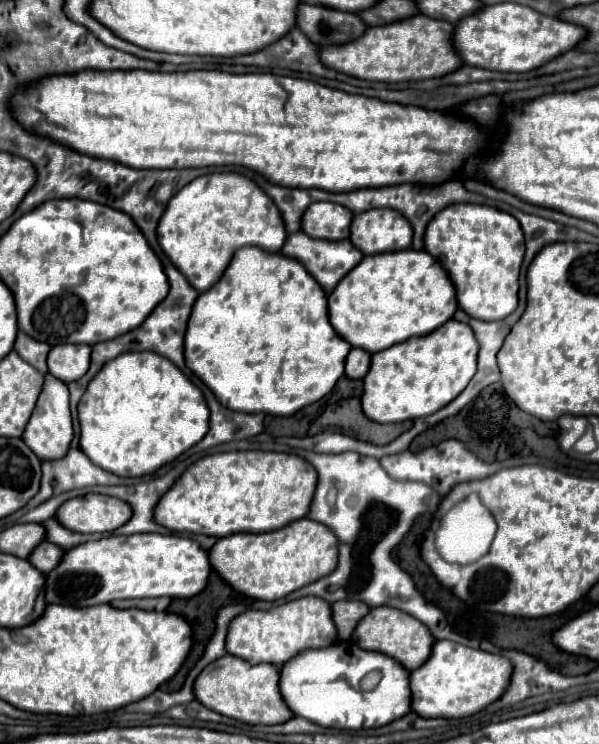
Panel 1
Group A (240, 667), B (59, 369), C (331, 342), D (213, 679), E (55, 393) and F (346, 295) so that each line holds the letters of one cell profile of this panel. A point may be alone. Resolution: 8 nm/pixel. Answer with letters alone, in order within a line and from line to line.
A D
B
C
E
F

